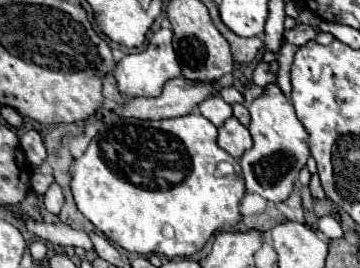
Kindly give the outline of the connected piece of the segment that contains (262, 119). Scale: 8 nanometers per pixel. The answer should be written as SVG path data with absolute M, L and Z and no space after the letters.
M266 85L266 93L254 99L248 105L248 111L252 117L248 131L252 135L254 147L240 157L246 191L258 193L268 201L284 201L290 195L300 169L306 165L306 159L310 157L308 143L306 143L308 135L302 123L296 119L294 107L282 95L278 85Z

